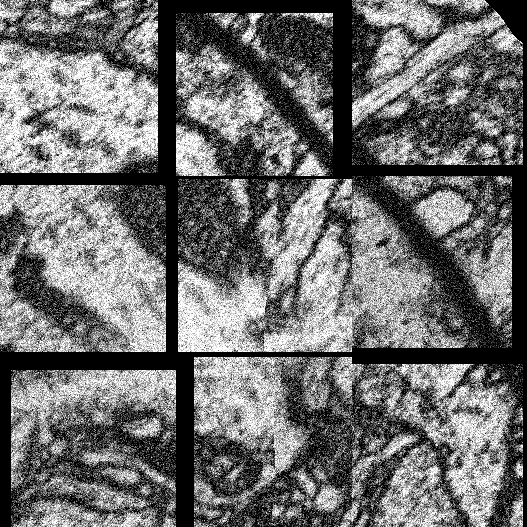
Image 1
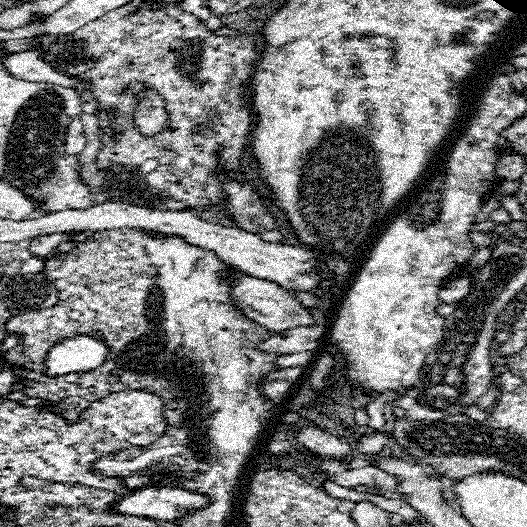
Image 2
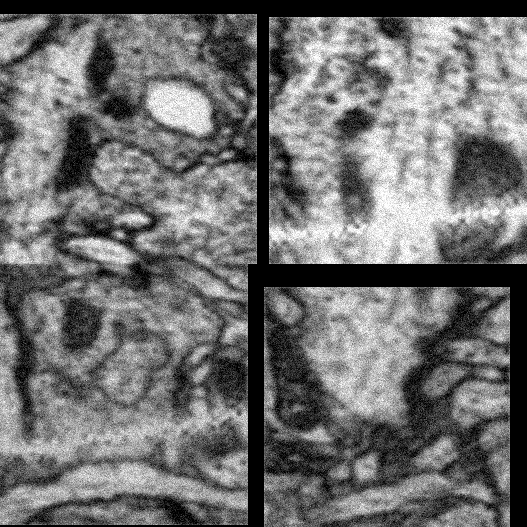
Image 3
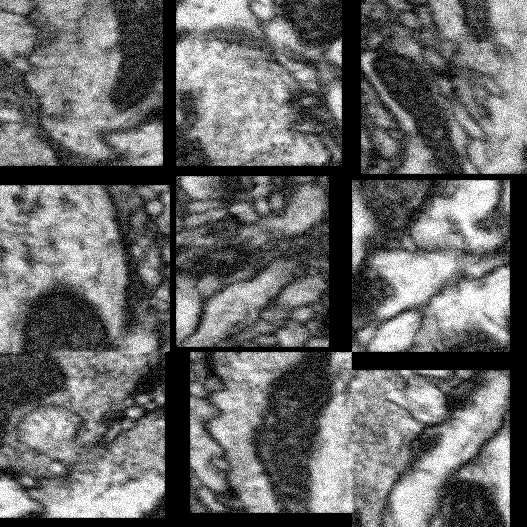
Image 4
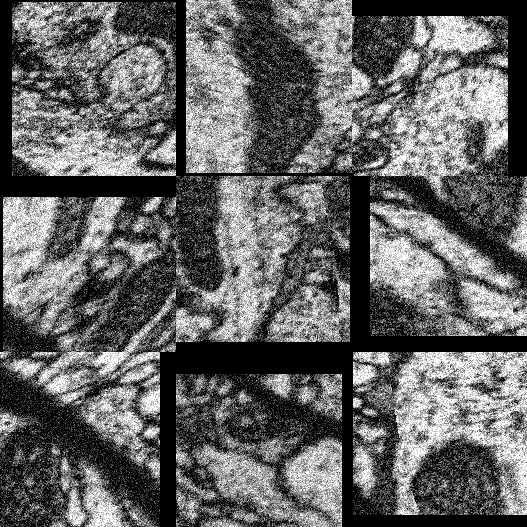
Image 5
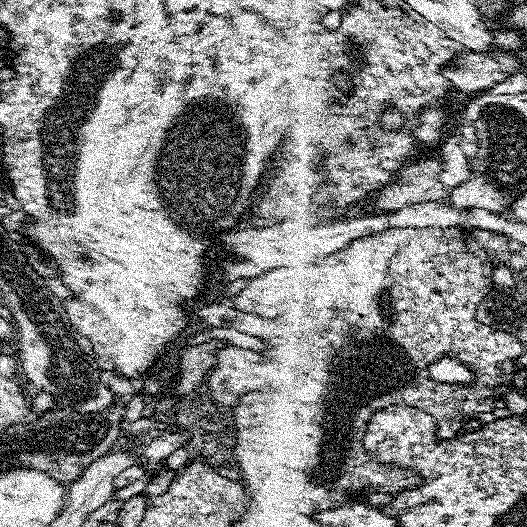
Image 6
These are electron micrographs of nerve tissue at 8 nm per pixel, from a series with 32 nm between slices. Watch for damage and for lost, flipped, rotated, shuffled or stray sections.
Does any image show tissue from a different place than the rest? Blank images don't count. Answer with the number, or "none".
none

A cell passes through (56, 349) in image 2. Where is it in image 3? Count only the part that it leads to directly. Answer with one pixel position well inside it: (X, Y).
(179, 106)

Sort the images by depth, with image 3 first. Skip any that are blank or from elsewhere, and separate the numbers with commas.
3, 1, 2, 6, 5, 4

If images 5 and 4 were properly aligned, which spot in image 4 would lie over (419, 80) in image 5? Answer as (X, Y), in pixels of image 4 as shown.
(261, 47)

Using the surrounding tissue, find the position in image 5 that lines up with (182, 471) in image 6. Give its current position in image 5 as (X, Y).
(331, 295)

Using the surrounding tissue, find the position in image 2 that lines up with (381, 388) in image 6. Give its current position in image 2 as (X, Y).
(153, 375)

